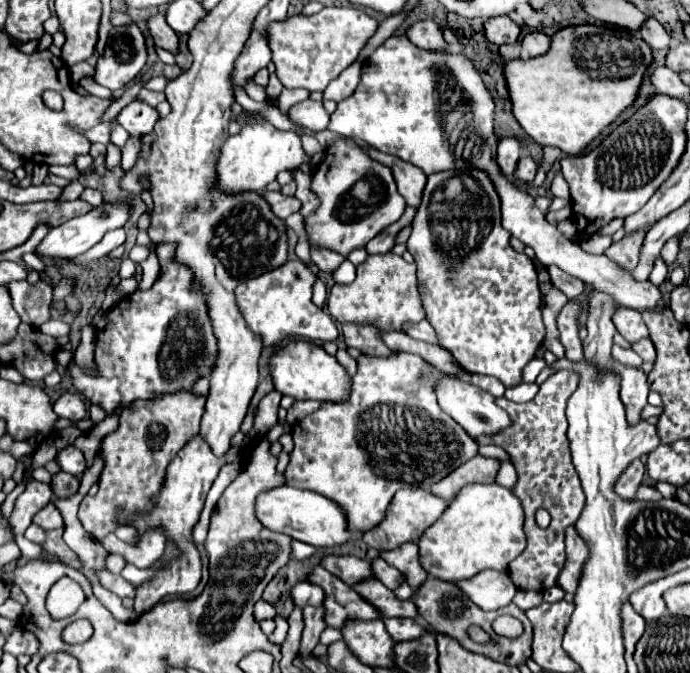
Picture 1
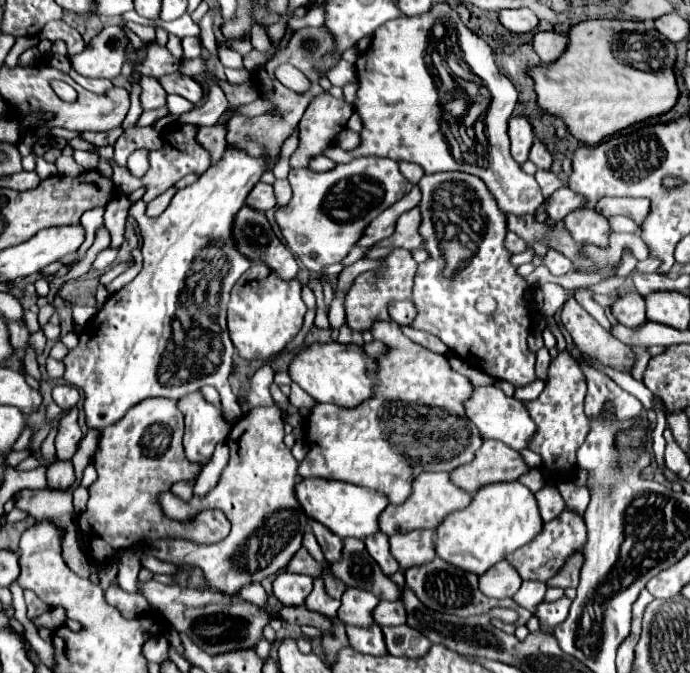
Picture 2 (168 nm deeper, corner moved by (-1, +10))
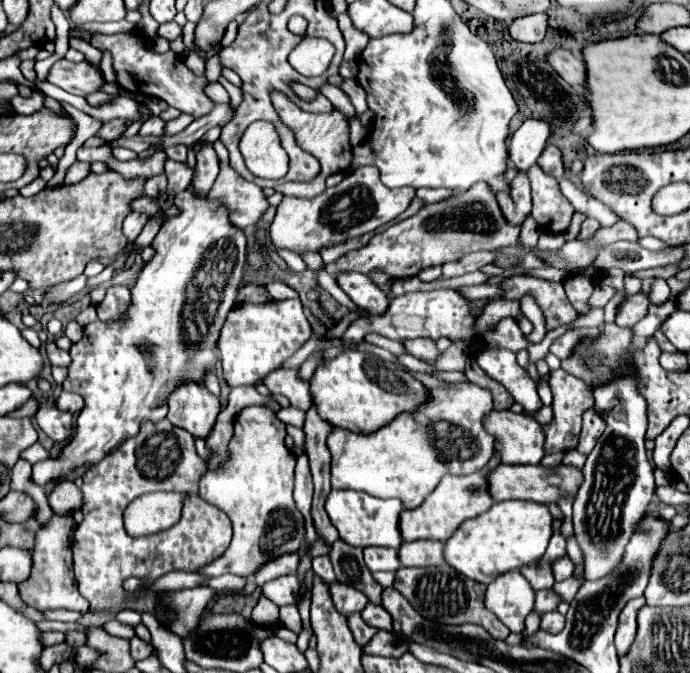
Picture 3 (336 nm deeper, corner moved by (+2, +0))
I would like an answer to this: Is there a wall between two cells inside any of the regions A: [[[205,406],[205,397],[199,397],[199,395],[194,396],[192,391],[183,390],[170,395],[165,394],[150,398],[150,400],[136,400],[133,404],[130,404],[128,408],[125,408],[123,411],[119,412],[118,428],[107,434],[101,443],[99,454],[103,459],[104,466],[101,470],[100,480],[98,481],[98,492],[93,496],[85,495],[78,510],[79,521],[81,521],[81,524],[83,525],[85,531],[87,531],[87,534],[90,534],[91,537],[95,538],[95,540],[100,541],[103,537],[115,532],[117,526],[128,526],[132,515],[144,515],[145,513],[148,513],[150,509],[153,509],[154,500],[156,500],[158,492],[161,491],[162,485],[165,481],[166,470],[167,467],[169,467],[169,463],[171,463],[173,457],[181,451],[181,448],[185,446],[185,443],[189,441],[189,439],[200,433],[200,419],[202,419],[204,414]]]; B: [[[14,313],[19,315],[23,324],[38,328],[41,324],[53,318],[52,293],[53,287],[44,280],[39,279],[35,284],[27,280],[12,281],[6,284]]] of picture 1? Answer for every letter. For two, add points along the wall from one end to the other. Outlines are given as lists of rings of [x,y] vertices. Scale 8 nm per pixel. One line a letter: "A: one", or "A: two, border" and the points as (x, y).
A: one
B: one

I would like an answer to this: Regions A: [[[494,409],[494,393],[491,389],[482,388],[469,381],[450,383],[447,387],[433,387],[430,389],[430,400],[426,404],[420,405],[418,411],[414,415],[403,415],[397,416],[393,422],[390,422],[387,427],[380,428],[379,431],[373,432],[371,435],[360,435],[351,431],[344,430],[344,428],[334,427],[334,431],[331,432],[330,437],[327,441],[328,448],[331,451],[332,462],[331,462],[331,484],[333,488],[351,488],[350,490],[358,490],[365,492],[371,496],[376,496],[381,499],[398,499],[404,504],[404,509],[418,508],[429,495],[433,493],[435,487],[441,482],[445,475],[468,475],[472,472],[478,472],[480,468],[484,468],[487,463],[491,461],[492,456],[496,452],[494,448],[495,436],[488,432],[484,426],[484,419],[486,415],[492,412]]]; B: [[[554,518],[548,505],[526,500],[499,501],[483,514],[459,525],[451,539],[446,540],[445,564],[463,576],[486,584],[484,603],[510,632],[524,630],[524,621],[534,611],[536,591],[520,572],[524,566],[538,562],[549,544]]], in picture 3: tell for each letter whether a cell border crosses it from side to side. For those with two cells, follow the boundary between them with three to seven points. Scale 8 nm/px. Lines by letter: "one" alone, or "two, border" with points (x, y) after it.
A: one
B: two, border (518, 569), (509, 570), (499, 575), (487, 585)

